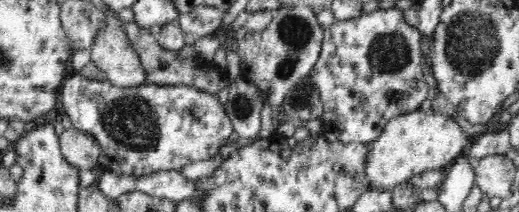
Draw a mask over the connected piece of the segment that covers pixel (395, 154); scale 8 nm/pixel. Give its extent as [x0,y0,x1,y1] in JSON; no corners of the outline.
[367,108,474,191]

